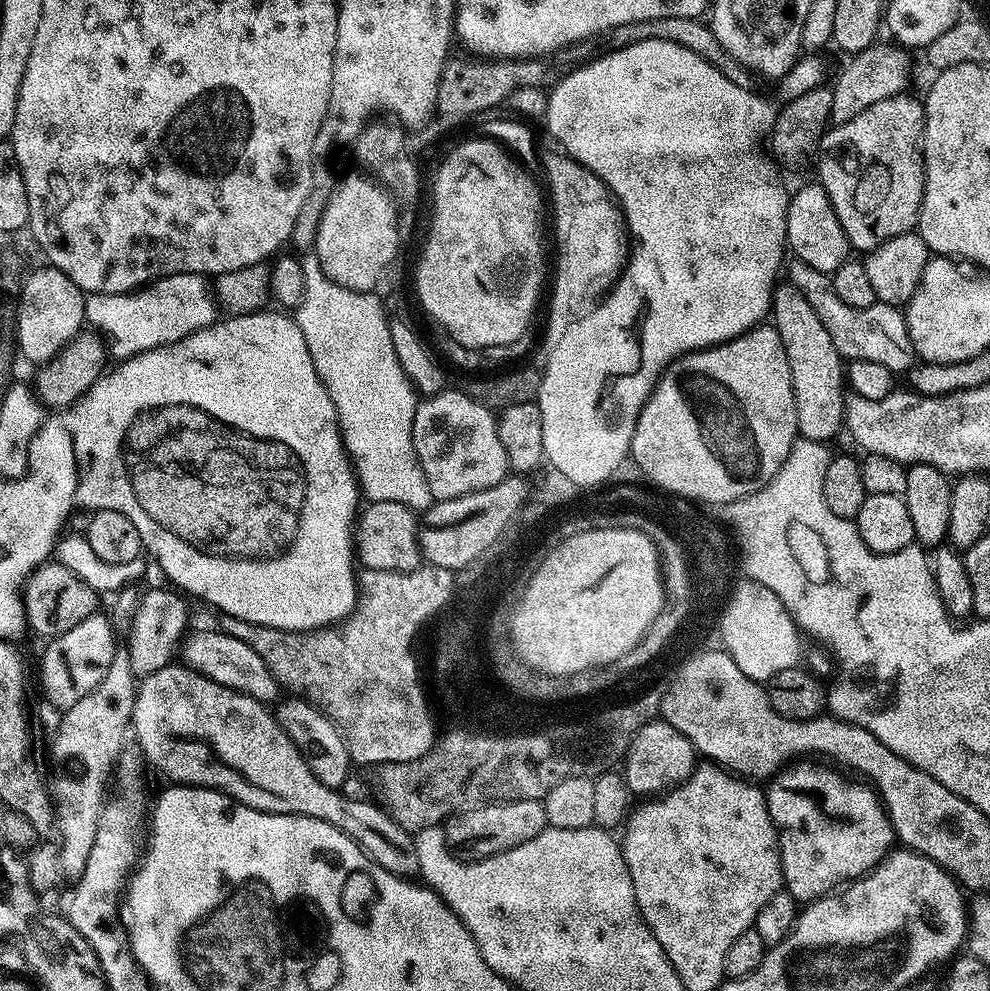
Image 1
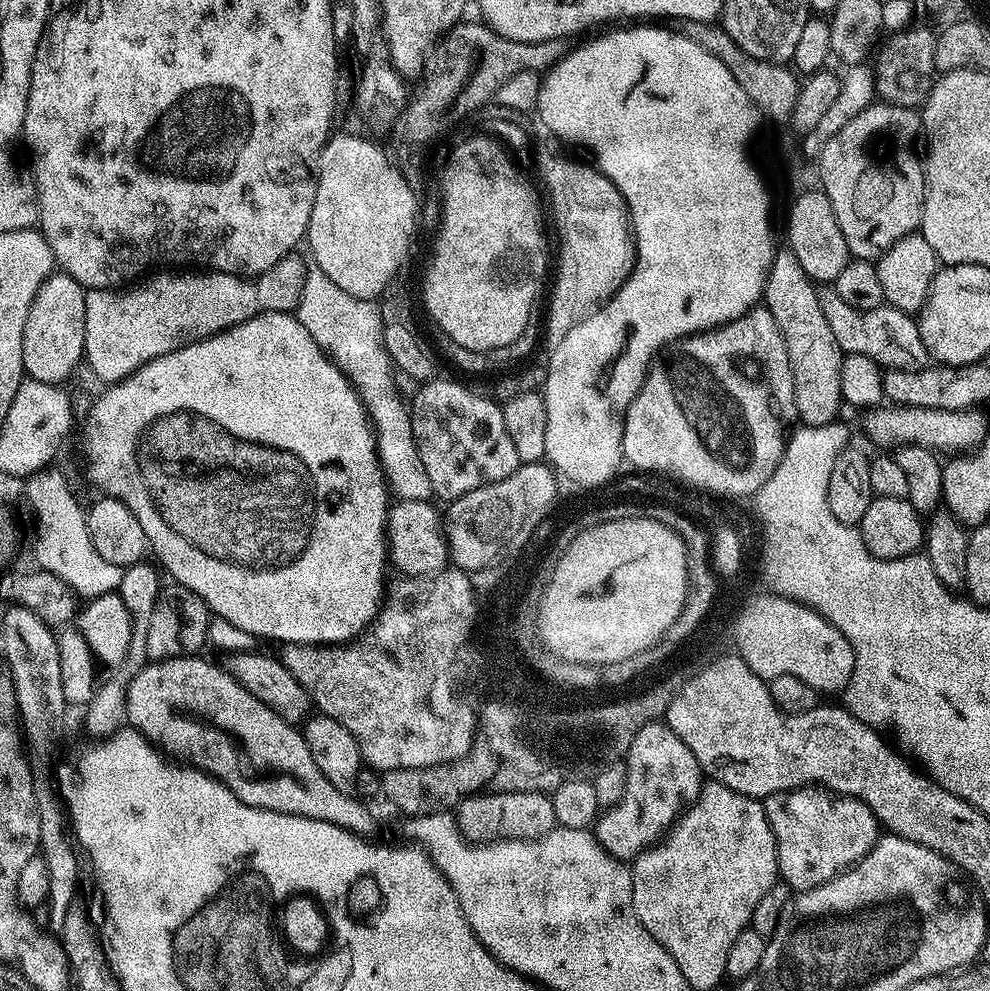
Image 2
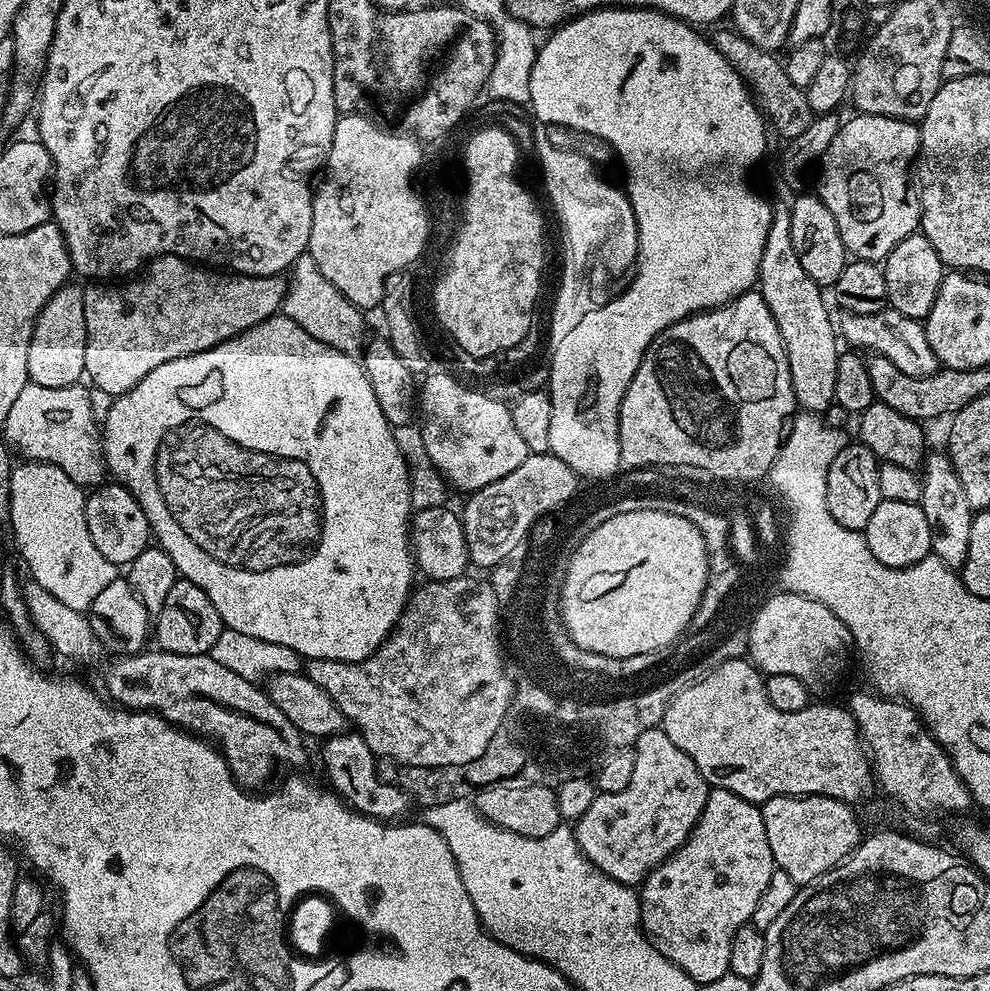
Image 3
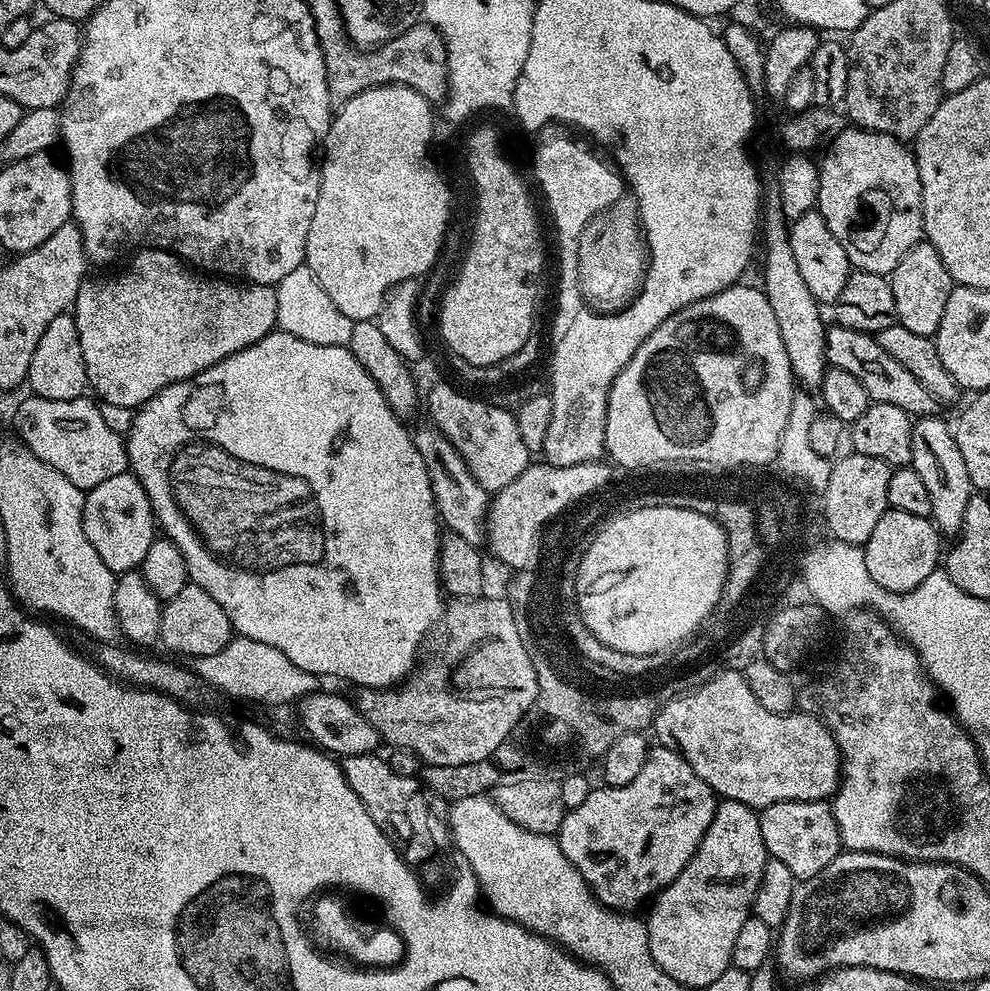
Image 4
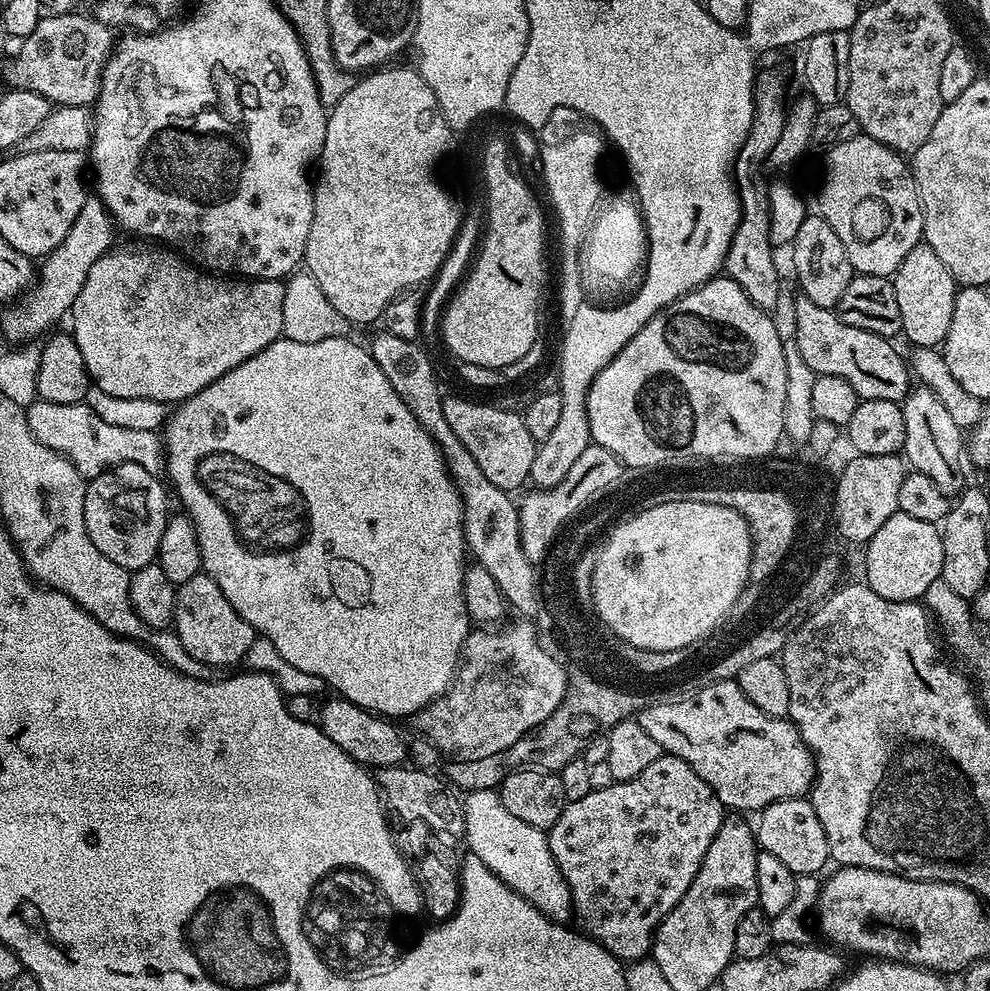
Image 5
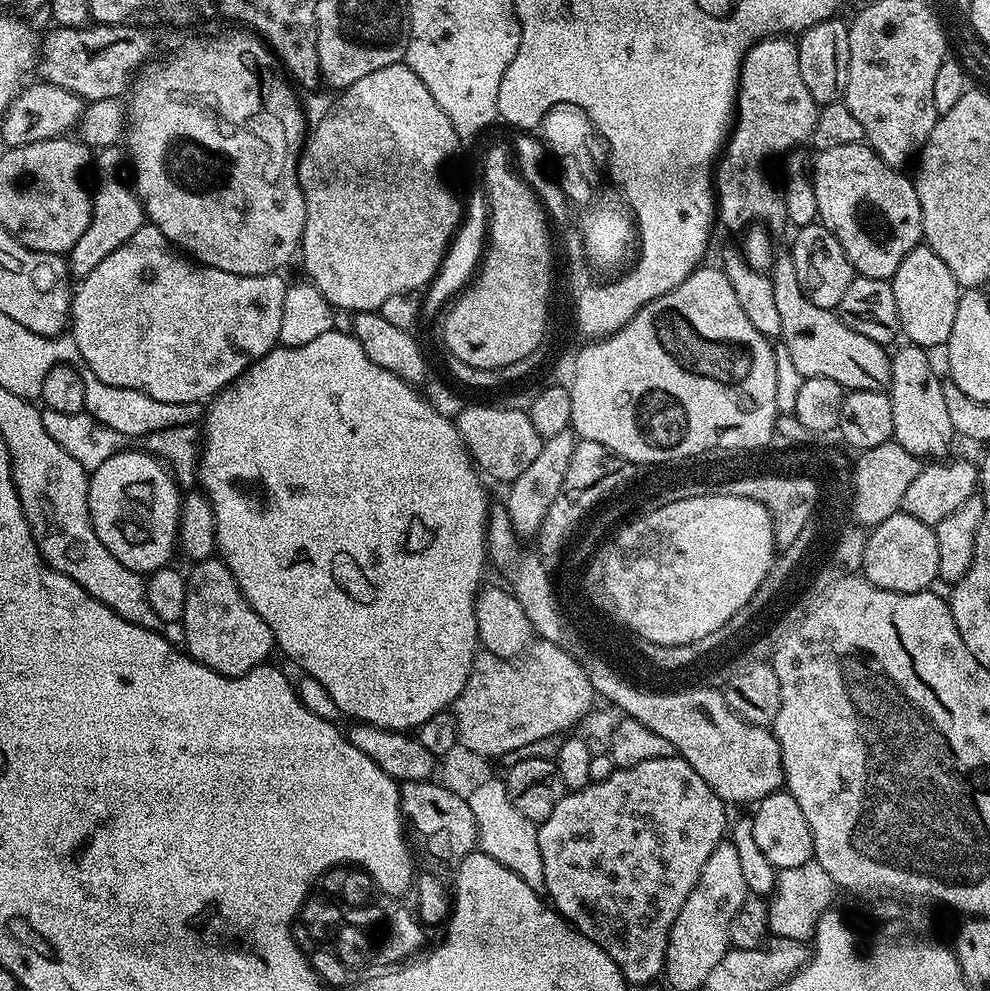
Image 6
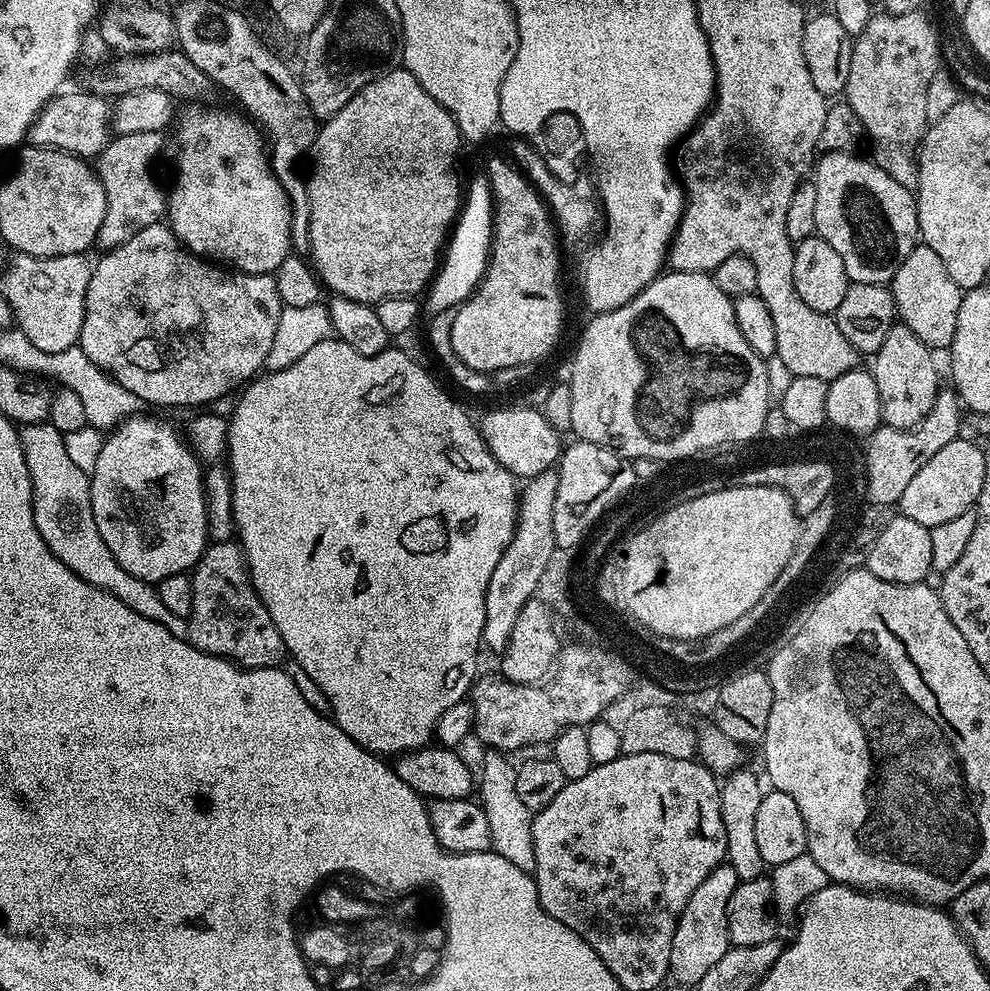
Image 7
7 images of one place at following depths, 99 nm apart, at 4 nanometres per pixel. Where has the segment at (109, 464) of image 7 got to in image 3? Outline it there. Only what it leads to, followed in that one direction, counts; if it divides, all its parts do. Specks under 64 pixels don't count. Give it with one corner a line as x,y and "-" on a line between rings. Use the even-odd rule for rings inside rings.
105,482
95,490
87,493
84,501
86,514
86,530
90,530
90,538
94,546
98,546
98,554
117,566
129,566
144,548
150,544
148,519
142,506
134,498
128,488
115,482

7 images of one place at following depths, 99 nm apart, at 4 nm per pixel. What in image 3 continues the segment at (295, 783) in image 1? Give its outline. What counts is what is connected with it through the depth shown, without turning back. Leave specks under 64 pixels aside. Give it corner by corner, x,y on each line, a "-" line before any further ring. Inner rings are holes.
145,650
143,652
133,652
124,654
119,657
117,664
112,664
108,668
108,692
107,695
113,701
119,702
123,707
137,712
155,711
156,715
167,720
169,724
175,724
177,728
185,729
192,733
193,736
199,736
213,745
218,746
219,751
224,757
224,761
228,764
228,768
232,771
232,777
235,778
237,784
245,790
260,790
265,787
264,783
272,776
276,764
300,764
304,760
304,743
305,737
296,729
294,722
290,722
290,718
286,718
286,714
282,714
282,710
278,710
278,706
274,706
274,702
268,696
267,691
259,683
242,678
242,674
234,674
234,670
230,670
230,666
222,666
222,662
218,662
210,654
170,654
169,652
161,652
159,650

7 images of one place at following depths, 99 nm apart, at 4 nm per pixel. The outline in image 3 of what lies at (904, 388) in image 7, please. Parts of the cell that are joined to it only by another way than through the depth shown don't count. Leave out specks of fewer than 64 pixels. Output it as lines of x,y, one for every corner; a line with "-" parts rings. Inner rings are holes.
943,451
927,453
922,465
922,494
919,505
924,509
926,522
930,526
931,555
939,558
947,568
963,568
966,550
970,546
970,522
974,510
970,502
966,502
966,494
962,490
962,482
958,482
958,474
954,470
952,459

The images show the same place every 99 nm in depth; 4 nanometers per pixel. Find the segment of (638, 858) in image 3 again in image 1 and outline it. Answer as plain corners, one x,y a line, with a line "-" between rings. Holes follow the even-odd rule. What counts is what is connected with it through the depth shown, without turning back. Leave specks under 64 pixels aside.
653,718
642,726
642,730
638,730
634,742
630,742
622,775
633,794
660,794
683,784
697,764
697,750
688,741
686,734
674,730
674,726
667,724
663,718

